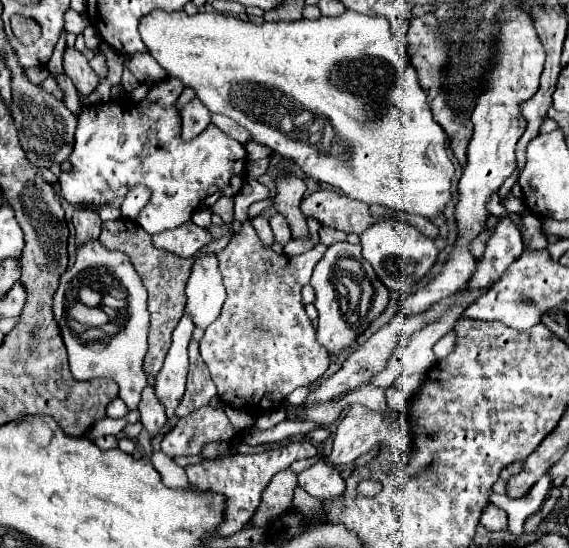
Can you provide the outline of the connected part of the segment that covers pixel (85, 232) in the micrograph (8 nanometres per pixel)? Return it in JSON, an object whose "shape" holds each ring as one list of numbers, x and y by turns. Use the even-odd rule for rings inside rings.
{"shape":[[79,208,73,218,71,218,77,234,77,246,87,242,87,240,95,240,101,232,101,220,99,220,99,214,93,210,93,208]]}

